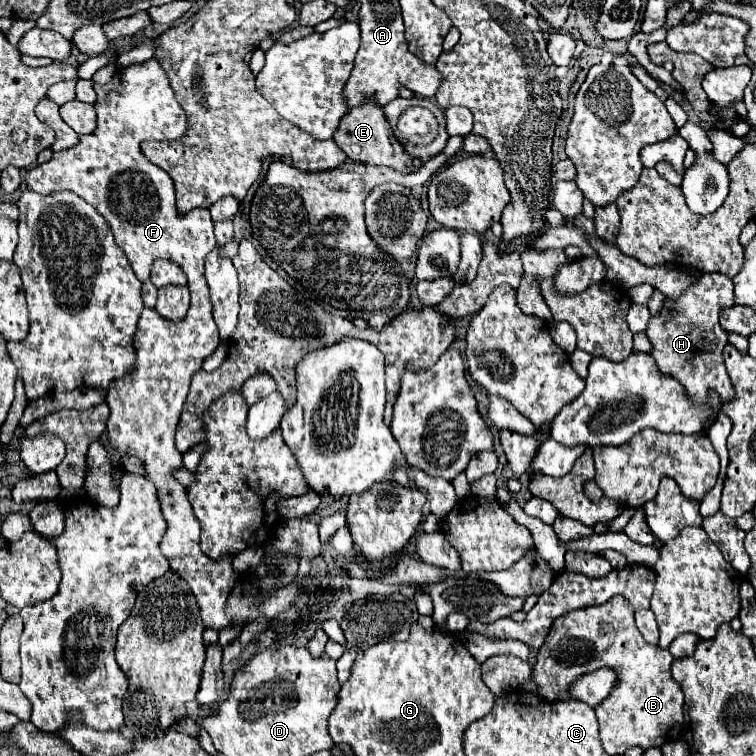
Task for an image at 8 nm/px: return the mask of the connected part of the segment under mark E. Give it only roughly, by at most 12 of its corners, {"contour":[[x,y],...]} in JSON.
{"contour":[[375,101],[351,109],[333,139],[351,161],[413,173]]}

